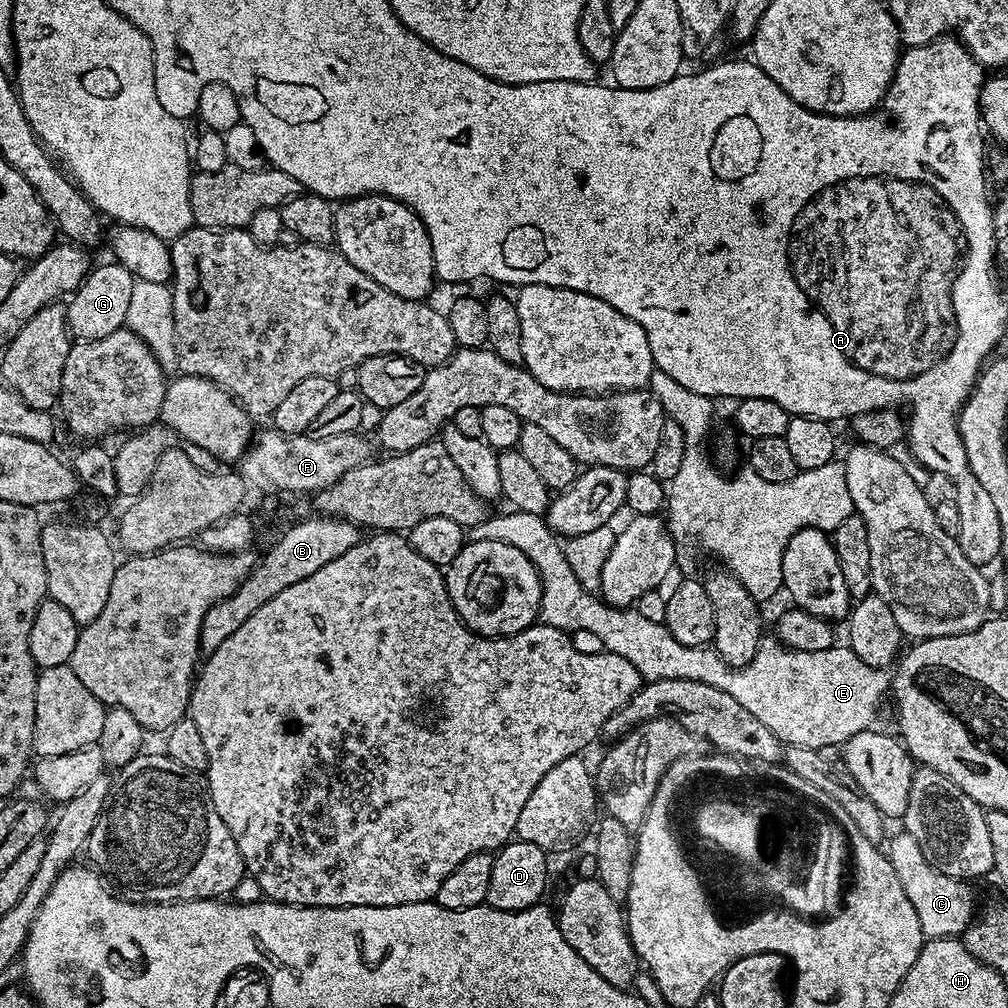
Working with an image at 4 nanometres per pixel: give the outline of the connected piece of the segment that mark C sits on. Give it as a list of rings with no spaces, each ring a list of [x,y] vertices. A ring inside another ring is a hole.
[[[907,830],[887,841],[886,855],[894,866],[894,874],[898,874],[898,882],[902,882],[902,890],[906,890],[906,898],[910,898],[910,906],[918,914],[918,922],[922,926],[925,937],[928,938],[956,938],[968,927],[972,916],[971,887],[961,881],[950,878],[946,874],[936,872],[934,866],[926,862],[920,853],[920,847]]]

